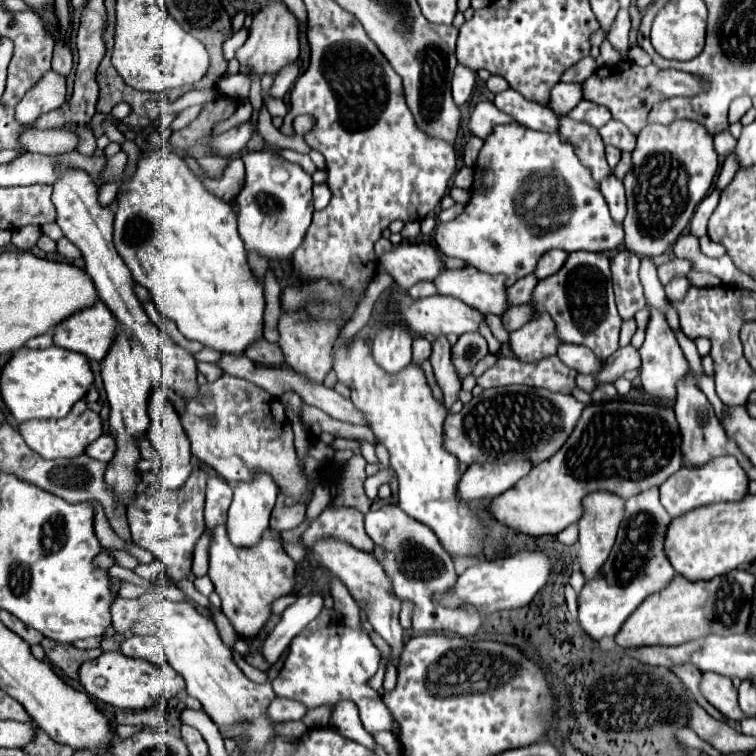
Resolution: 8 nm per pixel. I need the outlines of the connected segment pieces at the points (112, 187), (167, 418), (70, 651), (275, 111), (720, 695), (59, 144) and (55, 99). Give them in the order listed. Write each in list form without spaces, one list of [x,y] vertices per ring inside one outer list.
[[[106,183],[104,187],[100,187],[100,203],[110,205],[116,199],[118,193],[118,183]]]
[[[152,387],[148,395],[148,417],[150,417],[150,427],[148,427],[148,441],[156,449],[156,453],[162,459],[162,473],[160,473],[160,485],[168,491],[176,491],[184,485],[188,475],[192,473],[192,463],[190,463],[190,443],[188,435],[184,435],[180,415],[176,413],[172,401],[166,397],[166,391],[162,387]]]
[[[44,639],[42,647],[46,651],[46,657],[52,665],[58,665],[70,679],[78,681],[78,669],[84,661],[96,659],[102,649],[76,649],[74,645],[68,643],[56,643],[52,639]]]
[[[268,97],[266,101],[264,101],[264,105],[268,107],[268,113],[274,117],[274,115],[280,115],[280,117],[284,117],[286,115],[286,103],[282,101],[282,99],[274,99],[274,97]]]
[[[712,671],[704,673],[702,683],[700,683],[702,695],[728,719],[736,719],[742,721],[748,715],[740,709],[738,705],[738,689],[732,685],[730,677],[724,675],[716,675]]]
[[[26,129],[22,133],[20,143],[28,151],[44,153],[44,155],[58,155],[58,153],[68,153],[74,151],[80,143],[80,137],[72,131],[66,129]]]
[[[50,69],[24,95],[24,99],[16,107],[16,119],[22,125],[28,125],[28,123],[36,121],[42,113],[58,109],[64,101],[66,101],[66,77],[62,77]]]

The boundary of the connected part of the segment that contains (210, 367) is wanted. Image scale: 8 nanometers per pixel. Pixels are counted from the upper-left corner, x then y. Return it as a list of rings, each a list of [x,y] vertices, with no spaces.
[[[198,363],[198,371],[200,371],[200,373],[204,373],[204,375],[206,375],[206,379],[208,379],[210,383],[222,377],[220,367],[216,367],[214,363]]]

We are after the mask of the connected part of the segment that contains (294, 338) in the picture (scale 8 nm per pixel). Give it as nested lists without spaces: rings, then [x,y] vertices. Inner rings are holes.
[[[282,313],[280,317],[280,341],[278,345],[284,351],[286,363],[290,369],[296,373],[304,375],[306,379],[322,383],[328,371],[332,369],[332,357],[330,357],[330,347],[332,347],[332,337],[338,331],[334,323],[324,325],[324,323],[308,323],[304,313]]]

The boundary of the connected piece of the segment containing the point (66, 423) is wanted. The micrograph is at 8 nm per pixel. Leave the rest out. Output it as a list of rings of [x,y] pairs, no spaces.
[[[86,401],[76,403],[72,411],[64,419],[32,419],[20,425],[20,435],[28,443],[32,451],[36,451],[42,459],[60,459],[60,457],[76,457],[86,451],[86,447],[102,435],[102,421],[98,413],[86,407]]]

